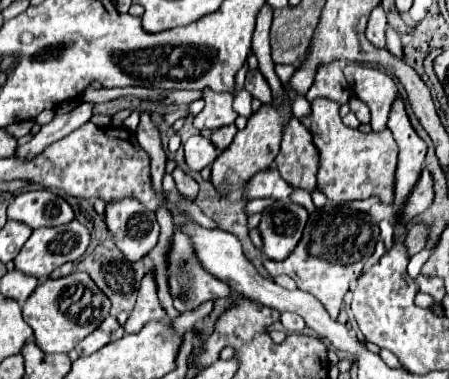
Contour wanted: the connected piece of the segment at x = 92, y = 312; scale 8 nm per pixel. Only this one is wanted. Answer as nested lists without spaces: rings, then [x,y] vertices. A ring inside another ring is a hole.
[[[70,273],[60,279],[46,279],[40,283],[22,307],[24,321],[32,327],[36,345],[44,353],[68,353],[88,337],[108,317],[110,299],[98,291],[98,285],[86,273]]]

